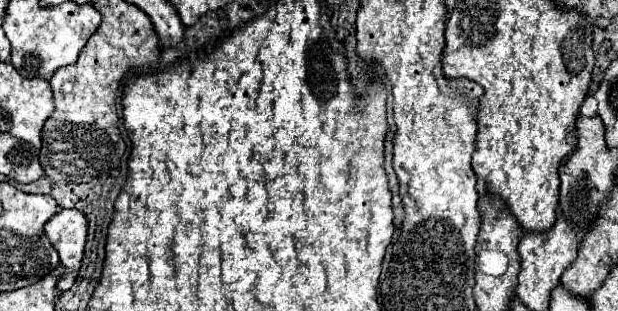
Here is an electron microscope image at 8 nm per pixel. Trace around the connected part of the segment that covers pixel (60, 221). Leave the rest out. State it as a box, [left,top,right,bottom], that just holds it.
[44,209,88,291]

